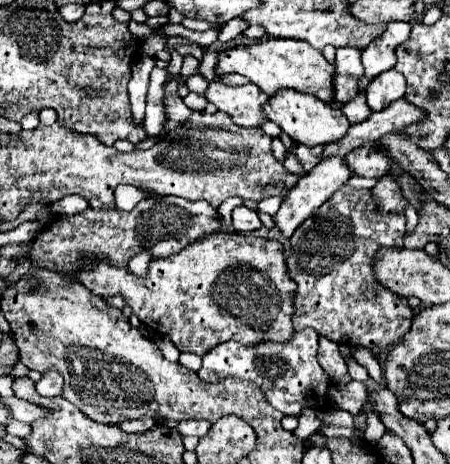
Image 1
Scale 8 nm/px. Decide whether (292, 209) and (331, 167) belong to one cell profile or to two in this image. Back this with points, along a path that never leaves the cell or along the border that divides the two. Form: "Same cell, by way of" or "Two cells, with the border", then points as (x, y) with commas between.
Same cell, by way of (296, 201)

